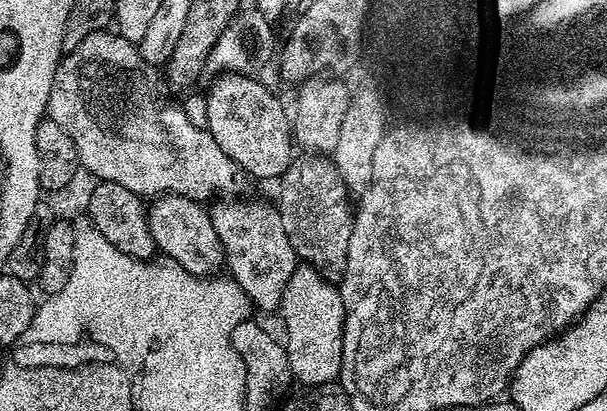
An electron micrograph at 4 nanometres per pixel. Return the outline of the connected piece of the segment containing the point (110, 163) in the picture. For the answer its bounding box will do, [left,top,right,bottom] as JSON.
[46,31,240,203]

